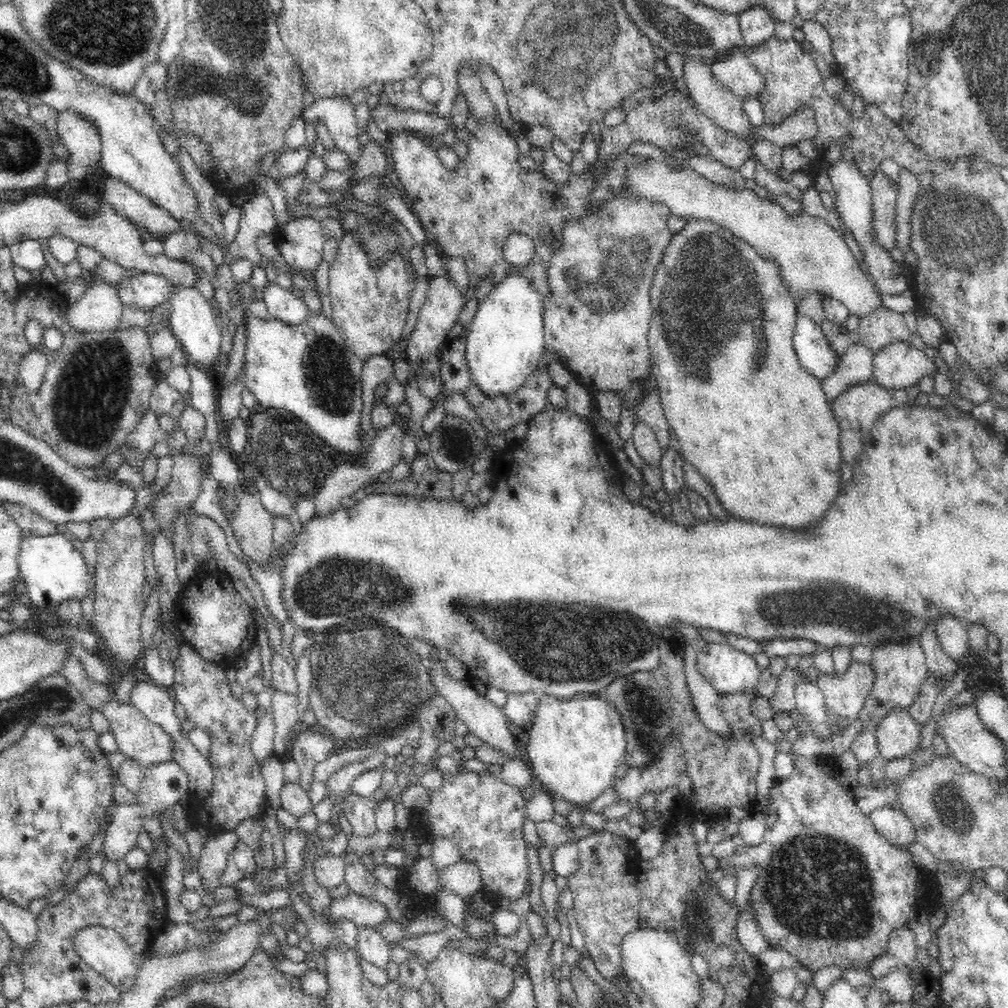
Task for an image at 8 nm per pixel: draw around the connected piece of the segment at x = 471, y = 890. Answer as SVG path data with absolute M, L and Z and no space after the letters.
M458 861L447 866L440 871L438 881L434 894L437 894L438 888L446 888L464 901L481 890L479 870L476 870L470 861Z

